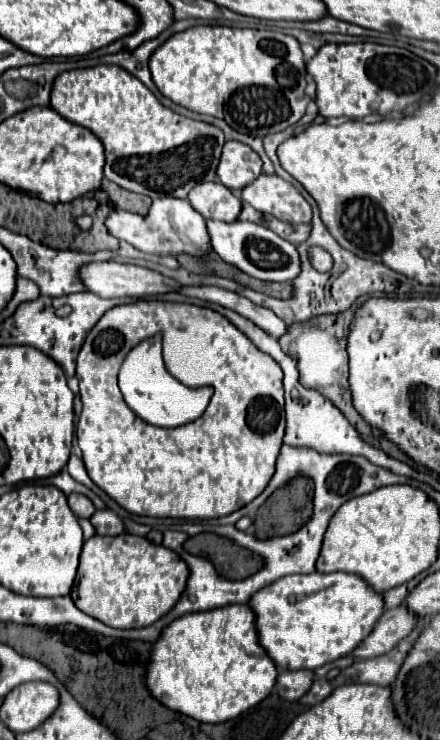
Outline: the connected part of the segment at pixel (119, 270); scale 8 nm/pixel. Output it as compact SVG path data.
M93 262L81 268L83 284L89 292L101 296L101 298L145 298L145 296L159 296L169 292L179 292L181 284L173 278L167 278L155 270L141 268L135 264L121 264L121 262Z

